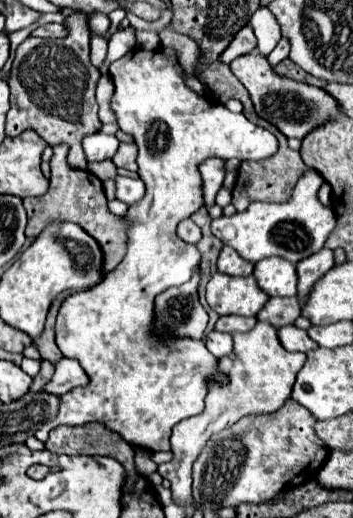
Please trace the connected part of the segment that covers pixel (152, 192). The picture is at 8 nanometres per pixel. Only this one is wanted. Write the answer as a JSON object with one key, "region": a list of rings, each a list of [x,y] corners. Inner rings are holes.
{"region":[[[134,49],[122,59],[110,65],[110,77],[114,81],[114,95],[110,107],[116,113],[118,127],[130,133],[138,145],[138,175],[146,185],[146,193],[138,203],[128,205],[124,221],[128,223],[126,255],[120,265],[106,275],[106,279],[90,291],[76,293],[68,297],[58,313],[56,321],[56,345],[66,359],[76,359],[88,373],[88,385],[76,387],[64,397],[60,397],[58,415],[36,431],[40,441],[46,441],[48,431],[60,425],[84,425],[102,423],[112,429],[124,441],[134,447],[142,447],[153,452],[170,451],[170,433],[176,423],[192,415],[202,413],[204,397],[208,393],[206,377],[216,373],[216,359],[202,341],[180,337],[180,341],[168,341],[168,345],[152,345],[152,317],[154,299],[168,287],[178,285],[178,281],[188,281],[200,263],[200,251],[196,245],[180,241],[176,235],[176,225],[188,219],[204,205],[202,181],[198,165],[208,157],[222,159],[266,159],[278,151],[276,137],[248,121],[242,113],[232,113],[224,105],[214,103],[206,97],[198,97],[184,85],[180,67],[166,59],[162,51],[142,51]]]}

